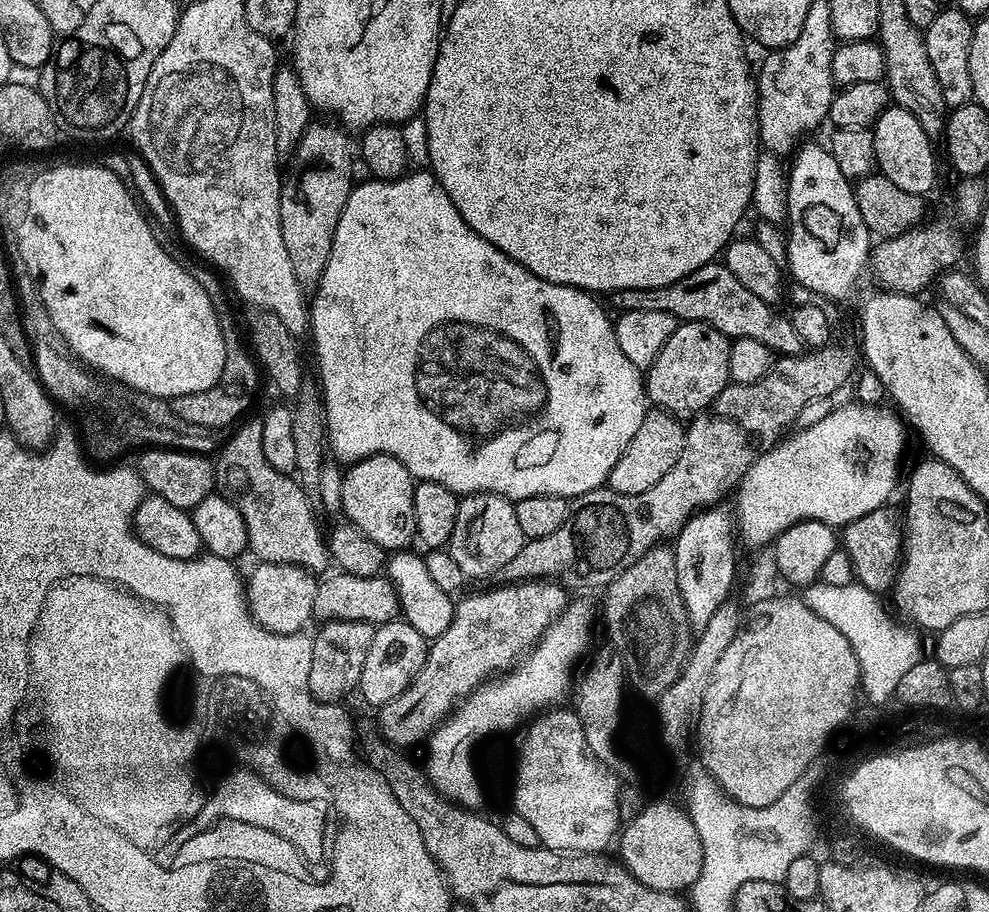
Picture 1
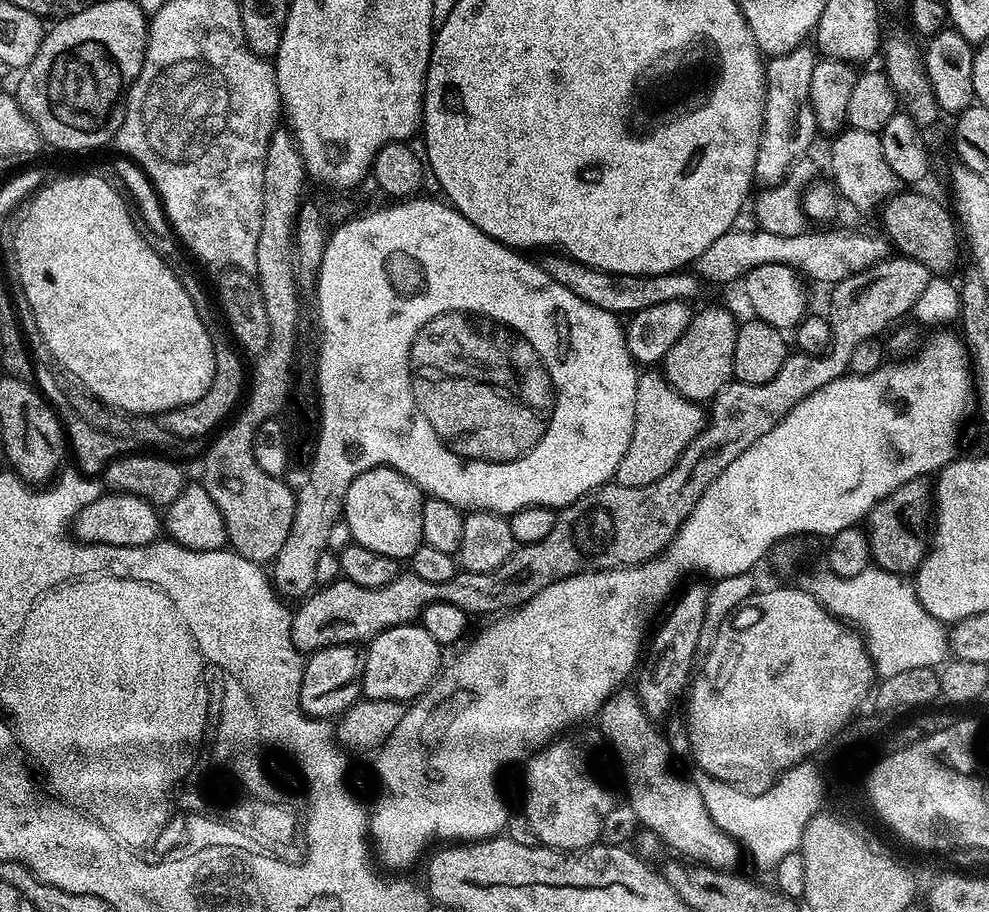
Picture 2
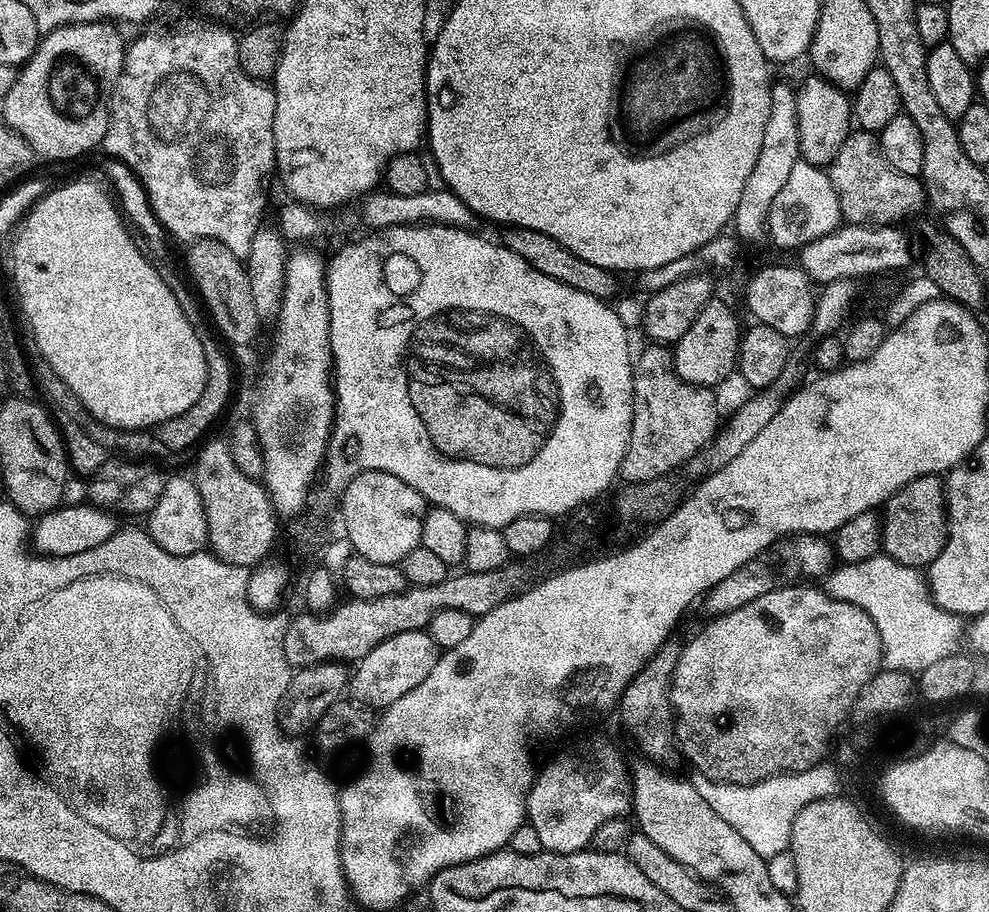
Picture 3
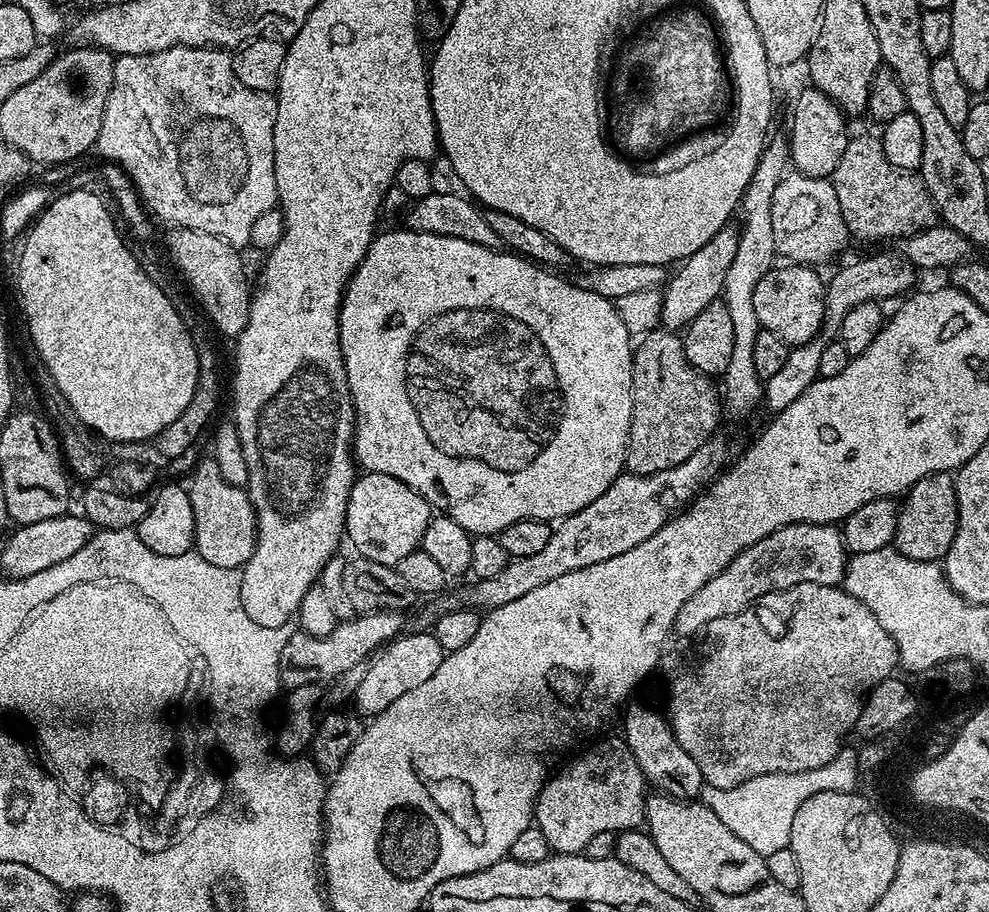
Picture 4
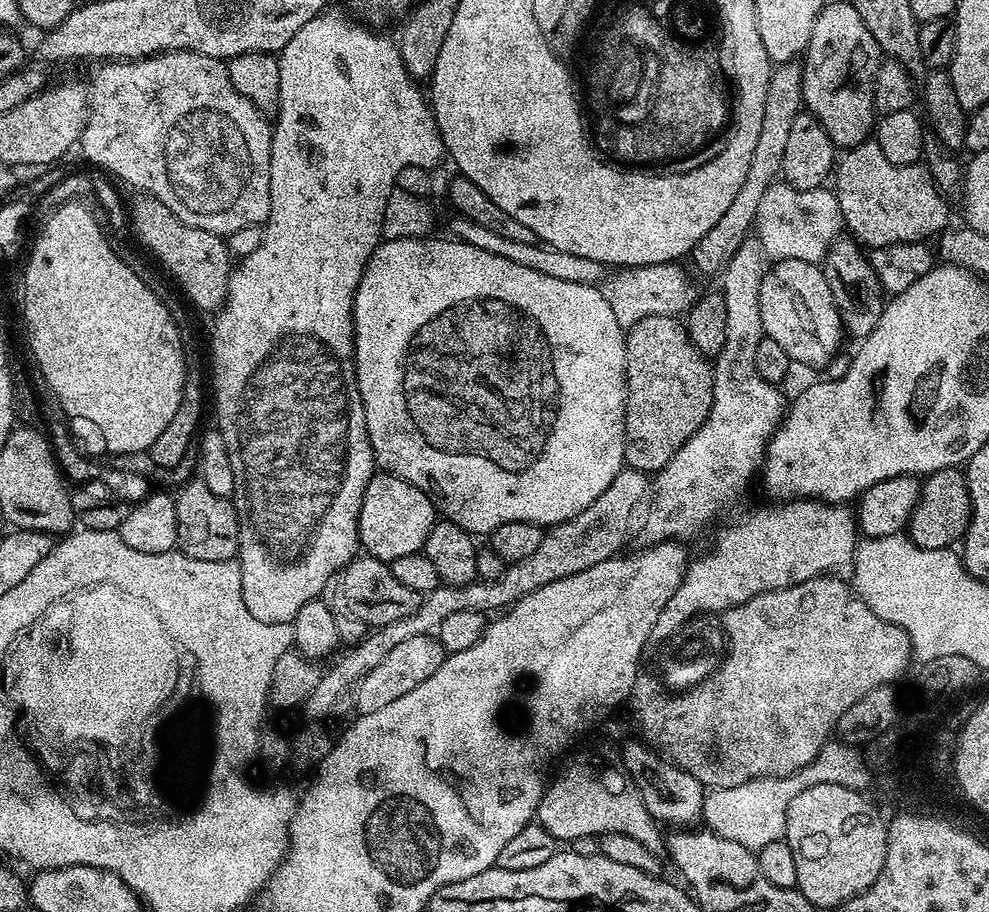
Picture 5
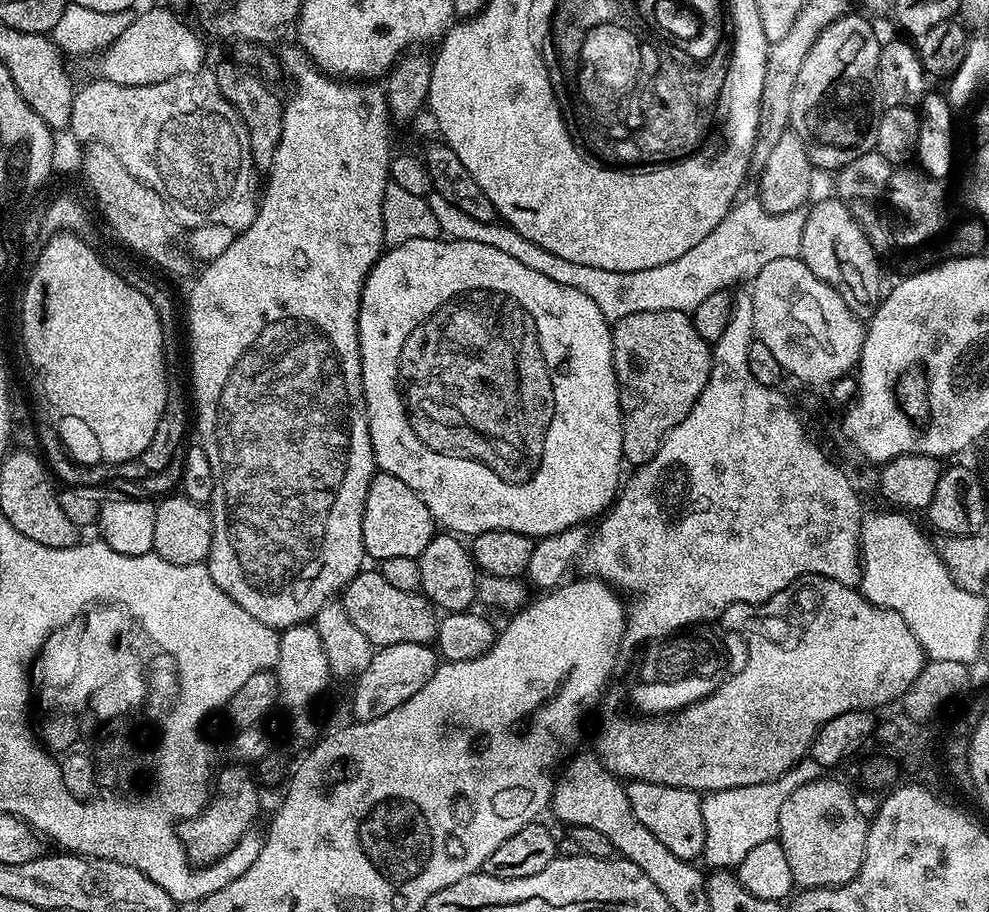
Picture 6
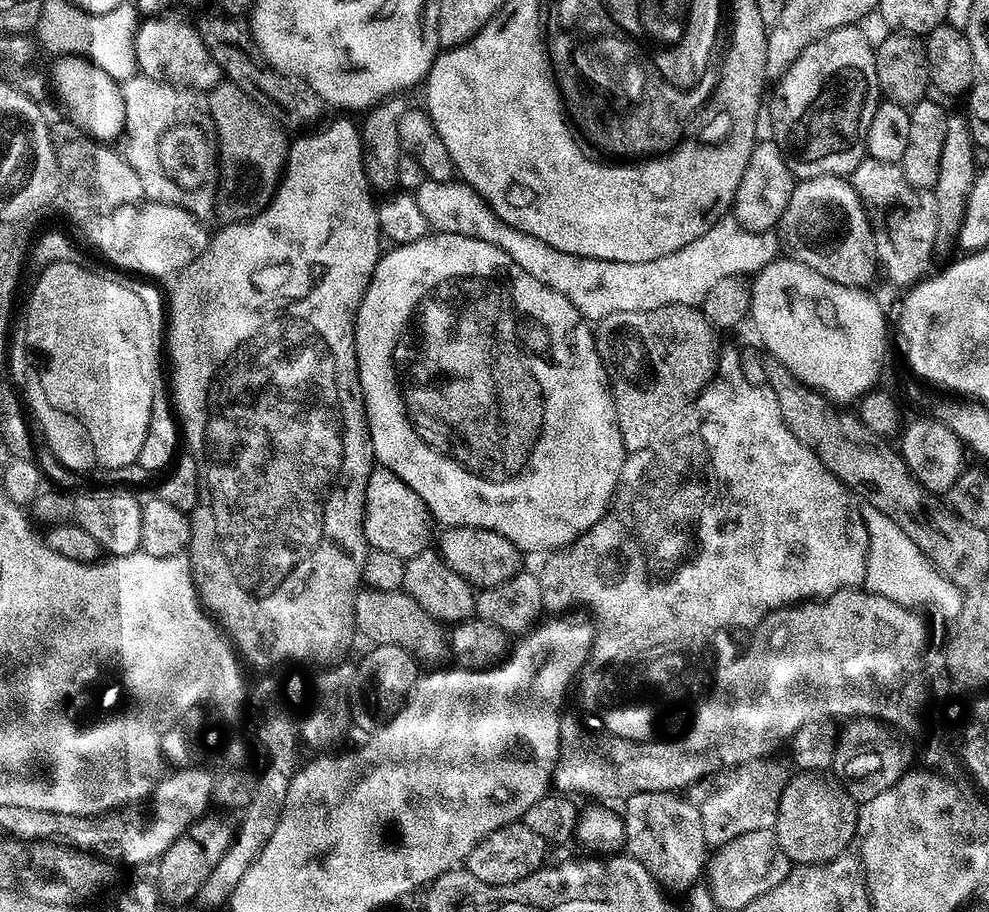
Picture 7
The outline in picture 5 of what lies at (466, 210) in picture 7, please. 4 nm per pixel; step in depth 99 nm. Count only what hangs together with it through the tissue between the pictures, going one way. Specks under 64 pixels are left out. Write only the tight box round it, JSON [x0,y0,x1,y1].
[602,182,843,330]

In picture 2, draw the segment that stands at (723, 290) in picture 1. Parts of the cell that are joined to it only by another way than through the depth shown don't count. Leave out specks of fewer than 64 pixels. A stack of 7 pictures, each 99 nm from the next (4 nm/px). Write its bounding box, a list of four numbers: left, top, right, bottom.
[546,254,702,318]

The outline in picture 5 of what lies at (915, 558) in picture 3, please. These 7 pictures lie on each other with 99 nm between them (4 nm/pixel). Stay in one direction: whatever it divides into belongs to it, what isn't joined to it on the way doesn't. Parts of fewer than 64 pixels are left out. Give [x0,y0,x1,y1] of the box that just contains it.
[906,467,972,550]

